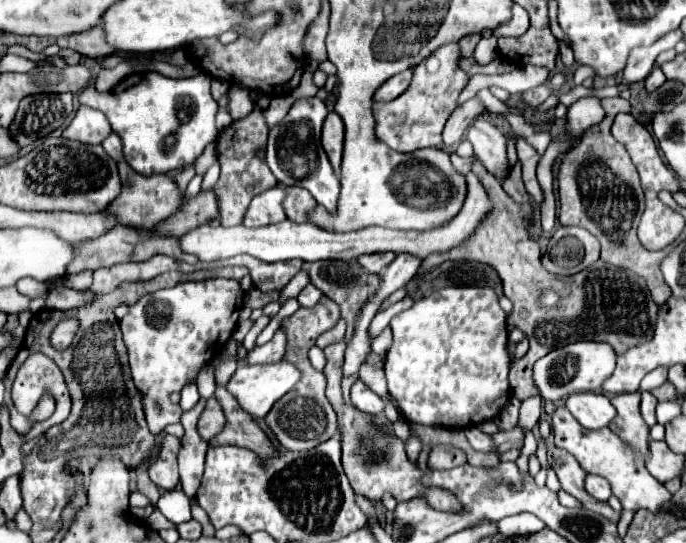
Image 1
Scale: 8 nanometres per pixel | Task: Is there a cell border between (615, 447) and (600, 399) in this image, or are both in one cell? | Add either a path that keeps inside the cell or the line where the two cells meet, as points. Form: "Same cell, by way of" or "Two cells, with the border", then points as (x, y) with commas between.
Two cells, with the border (565, 404), (569, 412), (577, 419), (577, 422), (583, 428), (587, 428), (588, 431), (602, 431), (603, 428), (609, 427)

